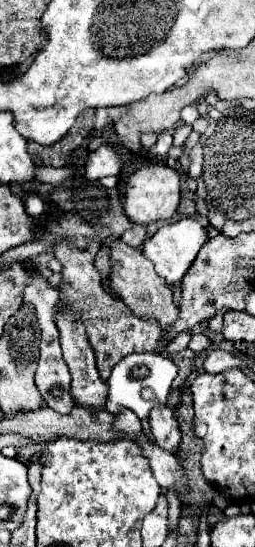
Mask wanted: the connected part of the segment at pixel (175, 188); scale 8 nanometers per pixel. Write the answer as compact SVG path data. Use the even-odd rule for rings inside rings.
M153 163L147 167L137 169L129 179L125 187L125 213L135 225L147 225L151 221L161 221L161 219L171 219L175 215L175 209L181 199L181 177L175 169Z

